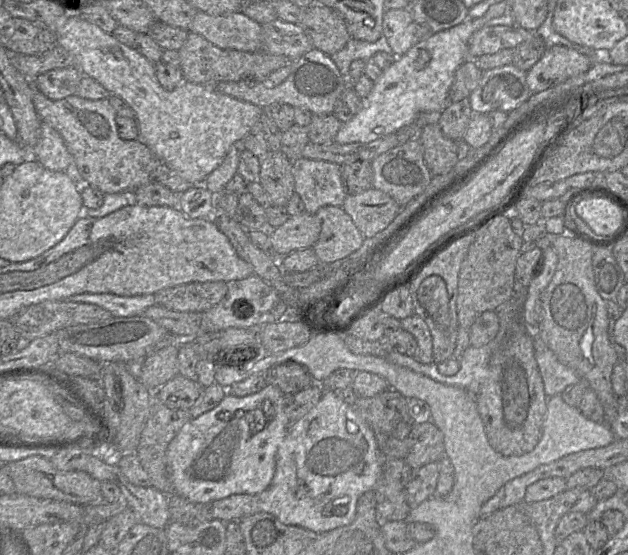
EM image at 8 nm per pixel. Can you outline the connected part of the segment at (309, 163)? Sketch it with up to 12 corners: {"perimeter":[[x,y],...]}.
{"perimeter":[[293,161],[295,193],[307,213],[342,207],[342,166]]}

